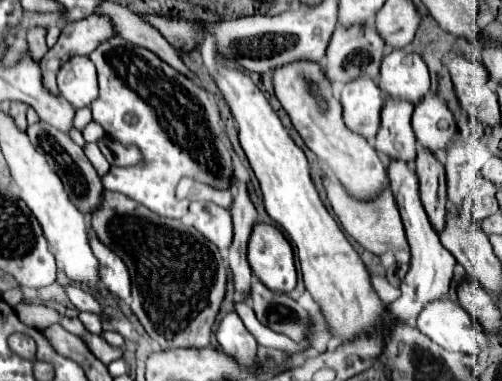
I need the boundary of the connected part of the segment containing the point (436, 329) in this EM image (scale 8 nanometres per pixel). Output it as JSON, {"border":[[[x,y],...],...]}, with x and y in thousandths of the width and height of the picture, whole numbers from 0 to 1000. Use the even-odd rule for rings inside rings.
{"border":[[[894,777],[843,803],[843,824],[831,835],[831,861],[886,919],[930,924],[942,934],[958,929],[958,903],[966,892],[962,856],[942,845]]]}

